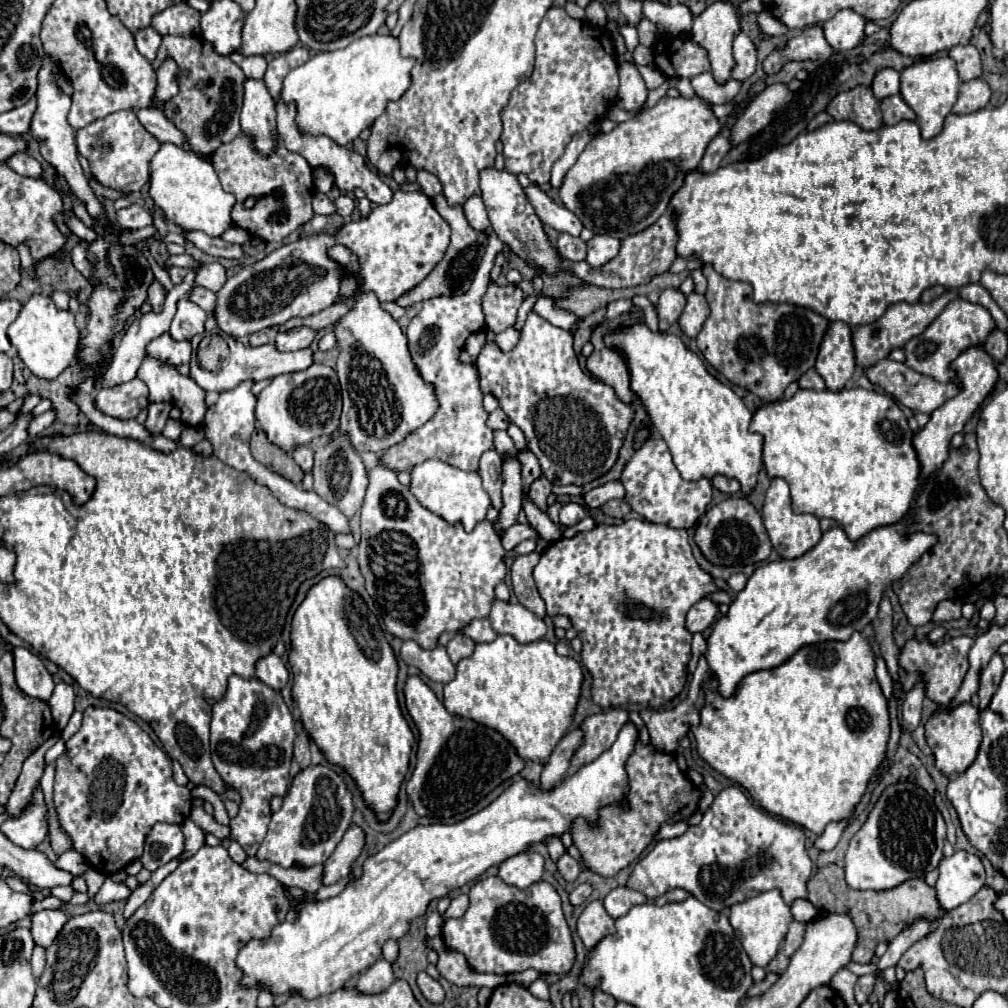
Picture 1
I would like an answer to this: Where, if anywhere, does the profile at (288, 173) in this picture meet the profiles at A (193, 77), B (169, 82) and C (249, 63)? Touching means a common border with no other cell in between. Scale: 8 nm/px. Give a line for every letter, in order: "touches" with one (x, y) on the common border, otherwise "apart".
A: touches (225, 142)
B: apart
C: apart

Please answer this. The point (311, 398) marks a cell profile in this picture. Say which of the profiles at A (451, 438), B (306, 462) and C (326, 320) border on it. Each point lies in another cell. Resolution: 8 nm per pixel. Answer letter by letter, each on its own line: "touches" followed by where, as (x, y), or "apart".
A: apart
B: touches (298, 446)
C: apart

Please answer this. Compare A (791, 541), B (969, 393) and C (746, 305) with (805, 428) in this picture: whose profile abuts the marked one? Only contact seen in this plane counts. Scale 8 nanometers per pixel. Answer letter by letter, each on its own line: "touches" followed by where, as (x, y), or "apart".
A: touches (791, 499)
B: touches (916, 456)
C: touches (773, 400)

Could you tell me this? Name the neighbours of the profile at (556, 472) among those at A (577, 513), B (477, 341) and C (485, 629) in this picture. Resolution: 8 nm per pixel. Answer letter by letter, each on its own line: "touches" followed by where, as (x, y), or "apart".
A: apart
B: touches (480, 351)
C: apart

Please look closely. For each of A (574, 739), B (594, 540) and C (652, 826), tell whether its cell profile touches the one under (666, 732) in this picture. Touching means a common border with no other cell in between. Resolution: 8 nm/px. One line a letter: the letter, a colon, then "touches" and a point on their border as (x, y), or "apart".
A: apart
B: touches (651, 709)
C: touches (659, 748)

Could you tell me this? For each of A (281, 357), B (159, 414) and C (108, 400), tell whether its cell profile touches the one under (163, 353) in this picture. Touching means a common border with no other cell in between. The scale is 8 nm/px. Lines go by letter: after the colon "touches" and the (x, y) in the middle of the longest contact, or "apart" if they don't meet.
A: touches (191, 351)
B: apart
C: apart

